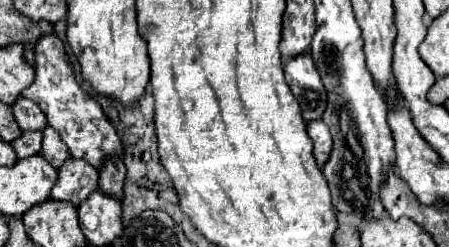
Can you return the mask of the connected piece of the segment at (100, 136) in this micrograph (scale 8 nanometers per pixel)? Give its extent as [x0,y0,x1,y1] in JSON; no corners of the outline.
[22,33,122,169]

